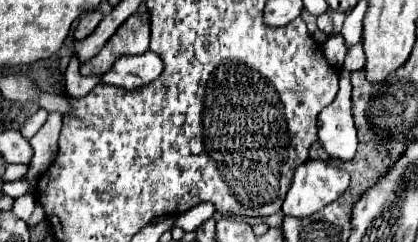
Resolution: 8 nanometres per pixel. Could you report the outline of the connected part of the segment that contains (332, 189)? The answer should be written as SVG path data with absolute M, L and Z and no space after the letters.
M308 159L304 165L300 165L294 173L292 187L286 194L281 210L284 215L296 218L310 217L312 213L320 211L324 205L330 205L340 197L350 185L350 175L344 173L344 169L322 161L322 159Z

